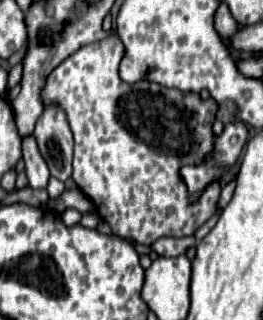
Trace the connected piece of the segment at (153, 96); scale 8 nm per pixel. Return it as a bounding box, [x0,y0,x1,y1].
[43,36,221,246]

